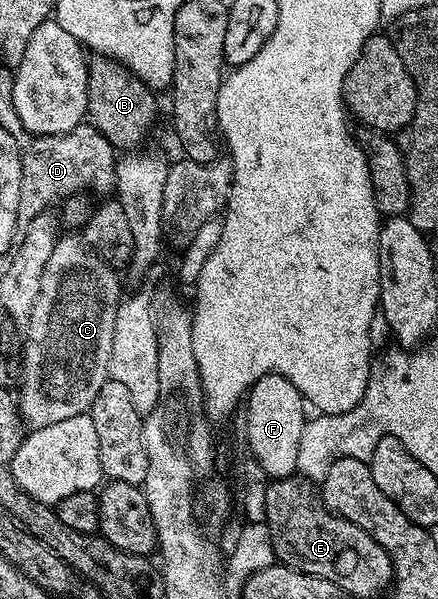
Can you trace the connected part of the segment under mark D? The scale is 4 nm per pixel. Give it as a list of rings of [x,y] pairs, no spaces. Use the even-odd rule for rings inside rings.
[[[92,124],[76,126],[66,134],[42,134],[28,139],[28,148],[22,149],[22,186],[19,188],[17,212],[18,227],[31,224],[35,217],[56,207],[72,194],[105,194],[117,184],[115,147]]]

